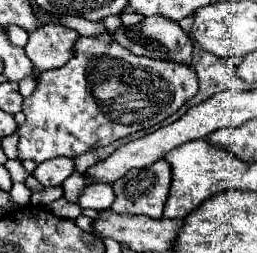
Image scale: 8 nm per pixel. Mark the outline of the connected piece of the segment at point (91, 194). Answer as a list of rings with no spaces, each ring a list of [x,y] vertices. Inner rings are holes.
[[[96,183],[96,185],[86,185],[78,197],[78,205],[82,209],[110,209],[114,201],[114,191],[108,183]]]

